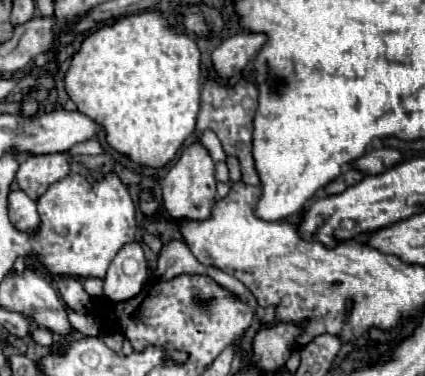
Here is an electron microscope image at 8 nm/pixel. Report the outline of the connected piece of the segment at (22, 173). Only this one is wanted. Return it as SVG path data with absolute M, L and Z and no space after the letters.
M41 154L29 156L17 170L17 186L31 198L37 200L51 184L59 182L69 174L69 154Z

